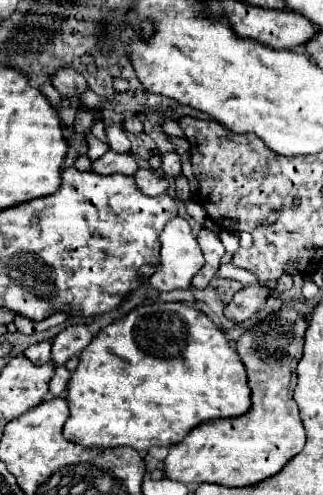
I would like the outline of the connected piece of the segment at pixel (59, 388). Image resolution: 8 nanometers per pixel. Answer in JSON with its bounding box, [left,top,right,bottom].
[48,366,70,396]

